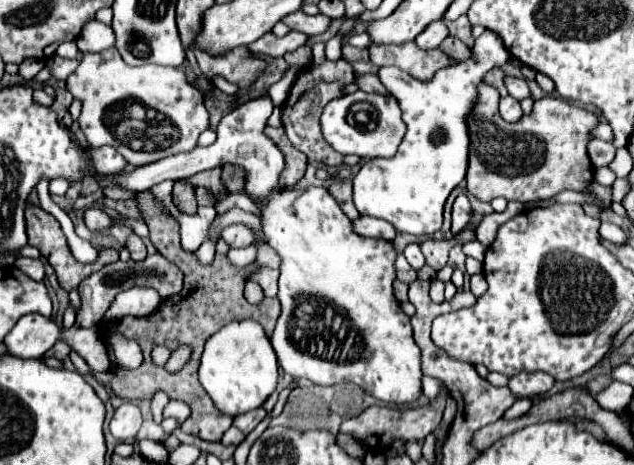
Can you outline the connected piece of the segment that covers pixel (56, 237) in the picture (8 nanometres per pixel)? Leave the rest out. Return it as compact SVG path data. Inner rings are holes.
M27 203L27 209L25 209L25 219L27 219L27 235L29 235L29 245L37 247L41 251L43 257L47 257L49 265L55 269L57 277L59 277L59 283L63 289L71 291L73 287L79 285L79 281L83 281L85 277L89 277L91 273L95 273L95 269L101 269L109 263L109 253L117 253L113 249L103 249L99 253L99 259L95 263L79 263L73 255L71 255L71 249L67 245L67 239L61 231L61 225L55 221L53 215L49 215L47 211L43 211L41 207L35 207L31 203Z

